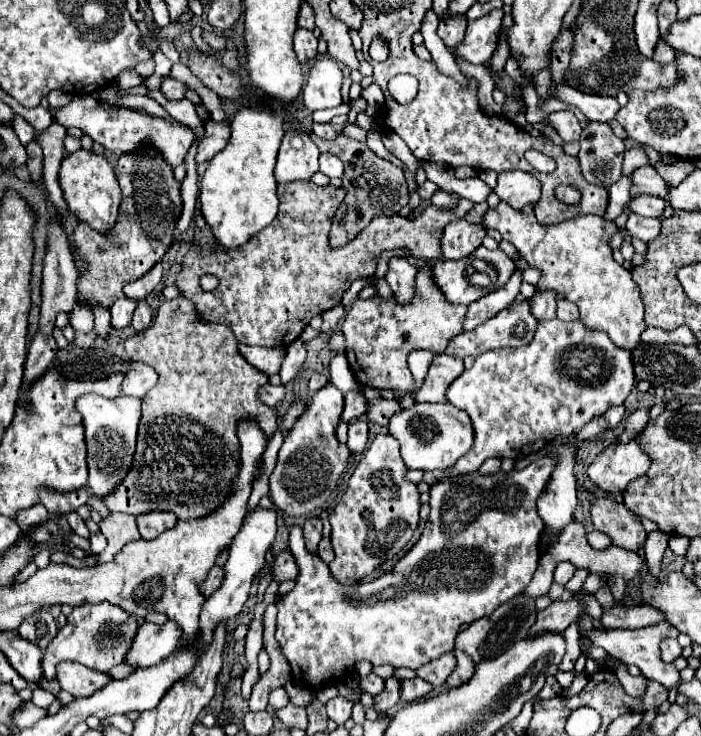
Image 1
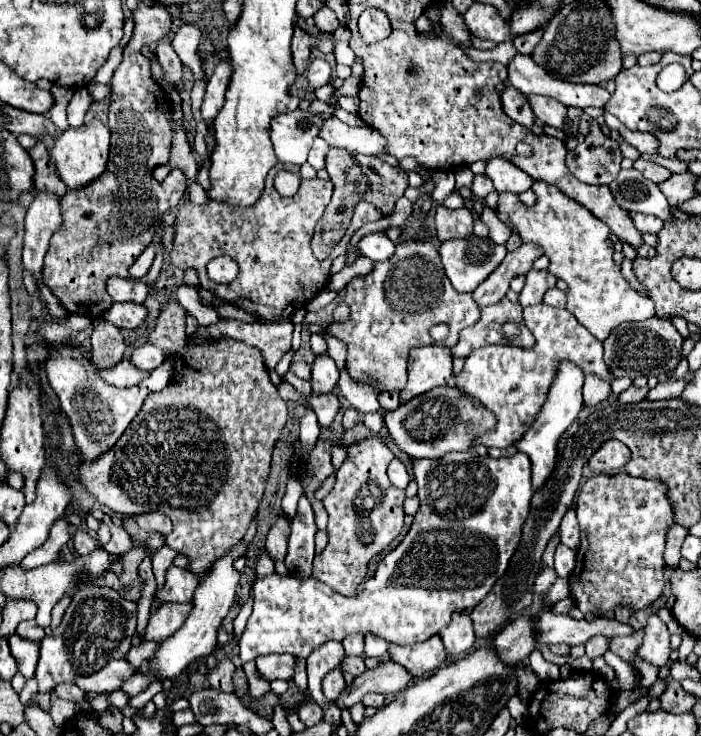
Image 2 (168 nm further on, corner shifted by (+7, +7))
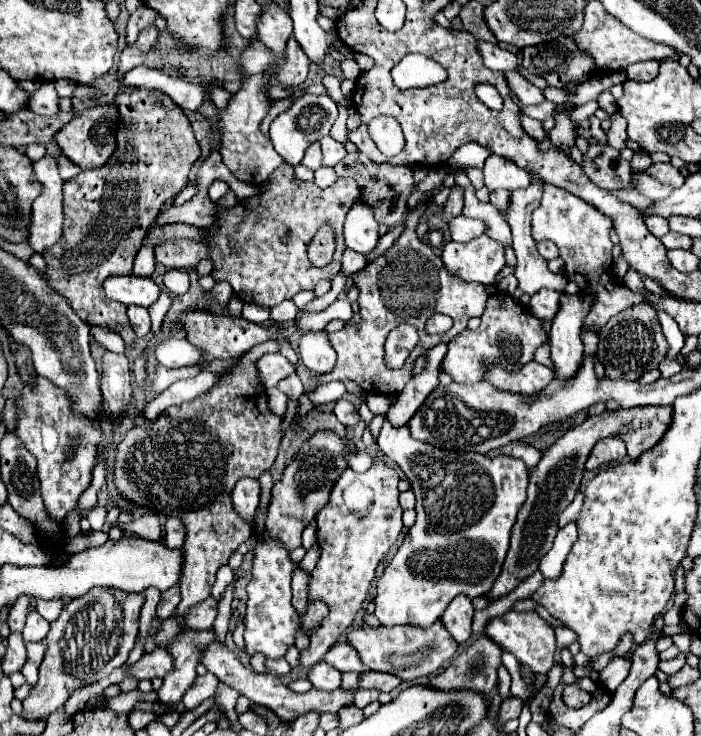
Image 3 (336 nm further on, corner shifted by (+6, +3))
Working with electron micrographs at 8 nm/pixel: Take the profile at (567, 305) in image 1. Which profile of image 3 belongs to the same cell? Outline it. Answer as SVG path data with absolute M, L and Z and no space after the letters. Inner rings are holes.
M553 290L535 292L529 298L527 308L539 320L553 320L555 314L557 314L557 310L559 310L559 292L553 292Z

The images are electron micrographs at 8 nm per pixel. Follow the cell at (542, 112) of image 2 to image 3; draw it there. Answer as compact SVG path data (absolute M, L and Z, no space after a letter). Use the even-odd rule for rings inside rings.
M519 70L517 72L505 72L507 84L509 88L515 92L515 96L523 102L523 104L539 104L543 102L543 90L537 88L535 84L531 84Z

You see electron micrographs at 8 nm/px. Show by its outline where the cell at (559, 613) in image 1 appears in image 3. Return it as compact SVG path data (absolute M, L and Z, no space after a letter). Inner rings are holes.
M479 636L441 674L433 676L427 686L437 690L471 690L491 698L499 664L501 648L487 636Z

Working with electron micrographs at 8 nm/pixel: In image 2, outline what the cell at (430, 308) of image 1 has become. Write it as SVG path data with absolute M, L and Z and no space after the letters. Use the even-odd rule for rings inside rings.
M420 240L396 244L396 254L390 260L374 264L372 274L366 278L350 280L344 288L344 304L350 308L350 316L342 322L332 322L328 332L342 338L348 346L348 374L356 382L374 384L378 390L404 388L408 380L408 352L414 346L434 344L434 338L430 336L434 324L450 326L448 338L438 344L452 348L458 342L458 334L480 318L472 294L456 292L444 276L438 248L432 242Z

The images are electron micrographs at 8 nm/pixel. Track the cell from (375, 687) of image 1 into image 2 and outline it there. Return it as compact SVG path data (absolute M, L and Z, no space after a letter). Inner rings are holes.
M360 656L344 658L344 662L342 662L342 670L344 670L346 674L350 674L350 676L360 676L360 674L364 674L366 664L364 664L364 660L362 660Z

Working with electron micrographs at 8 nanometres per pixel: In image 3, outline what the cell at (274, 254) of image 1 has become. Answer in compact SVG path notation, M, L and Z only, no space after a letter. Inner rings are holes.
M281 164L269 176L269 188L265 192L259 192L233 208L217 206L219 220L207 228L211 230L209 244L191 240L163 242L155 246L155 256L157 262L167 268L197 266L199 260L211 258L215 262L215 280L227 280L243 302L273 308L301 290L313 290L319 280L333 280L337 276L345 250L343 222L359 194L361 190L351 178L339 178L333 186L319 190L313 182L297 180L291 164ZM323 224L329 224L337 236L335 254L327 266L315 268L307 258L307 246L313 238L309 232L317 232Z

